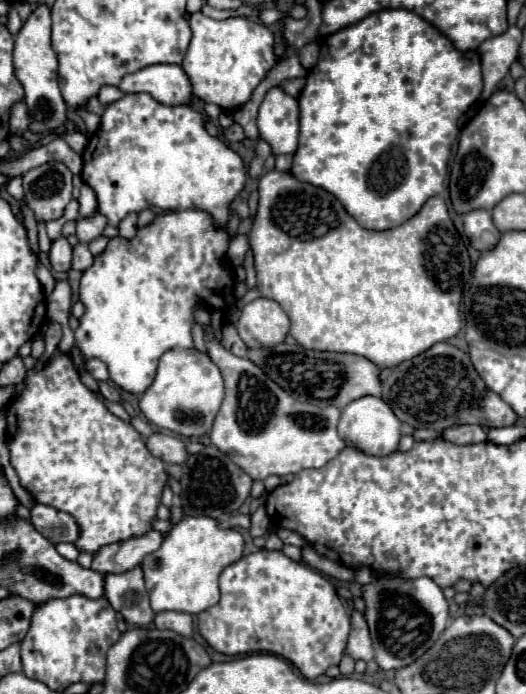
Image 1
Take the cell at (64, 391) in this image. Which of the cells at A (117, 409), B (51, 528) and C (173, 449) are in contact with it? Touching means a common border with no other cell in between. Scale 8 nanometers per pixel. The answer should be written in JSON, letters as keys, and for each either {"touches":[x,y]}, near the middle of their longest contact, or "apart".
{"A":{"touches":[110,410]},"B":{"touches":[65,512]},"C":{"touches":[153,454]}}

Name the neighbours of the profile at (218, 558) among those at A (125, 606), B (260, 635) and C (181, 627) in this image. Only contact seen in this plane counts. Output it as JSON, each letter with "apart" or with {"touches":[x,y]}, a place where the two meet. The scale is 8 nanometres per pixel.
{"A":{"touches":[146,589]},"B":{"touches":[218,585]},"C":{"touches":[178,611]}}

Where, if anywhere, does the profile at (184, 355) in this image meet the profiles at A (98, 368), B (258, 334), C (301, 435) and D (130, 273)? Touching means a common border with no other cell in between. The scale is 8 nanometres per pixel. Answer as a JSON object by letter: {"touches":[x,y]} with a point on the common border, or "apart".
{"A":"apart","B":"apart","C":{"touches":[224,390]},"D":{"touches":[158,362]}}

